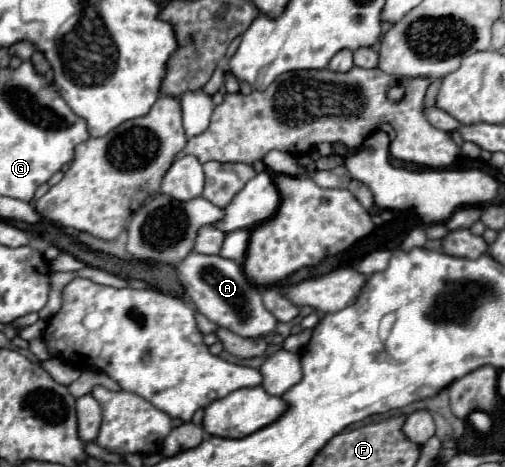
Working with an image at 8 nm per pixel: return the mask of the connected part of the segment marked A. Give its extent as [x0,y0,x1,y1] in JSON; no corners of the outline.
[175,252,277,338]

